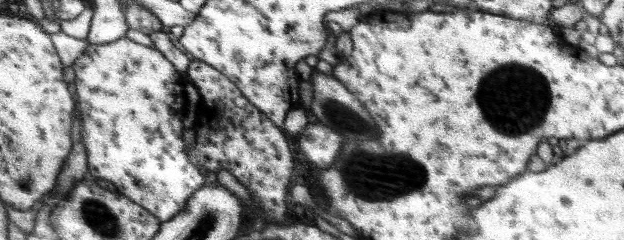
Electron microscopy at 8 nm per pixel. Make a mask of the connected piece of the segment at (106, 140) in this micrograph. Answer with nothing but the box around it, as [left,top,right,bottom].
[71,36,205,223]

